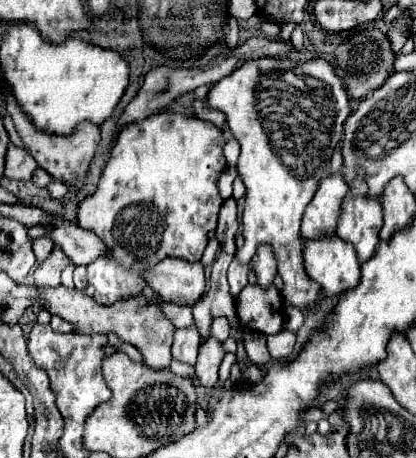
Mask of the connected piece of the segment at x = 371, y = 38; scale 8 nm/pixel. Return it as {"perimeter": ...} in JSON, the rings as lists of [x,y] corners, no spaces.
{"perimeter":[[[378,29],[360,31],[358,35],[354,35],[350,41],[342,43],[336,49],[336,61],[338,61],[336,71],[344,79],[348,95],[354,99],[364,99],[366,95],[376,91],[388,79],[388,73],[394,65],[394,59],[396,59],[396,55],[392,53],[390,41],[386,35],[382,35]]]}

